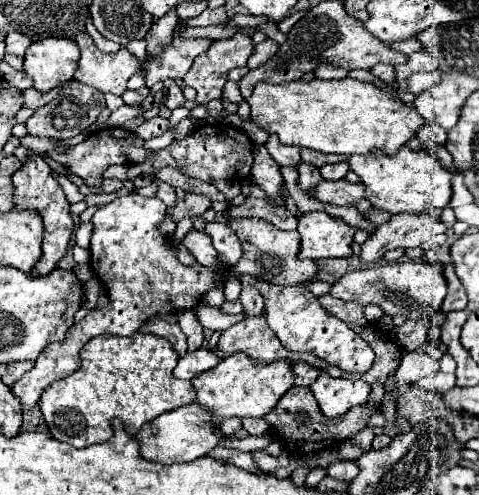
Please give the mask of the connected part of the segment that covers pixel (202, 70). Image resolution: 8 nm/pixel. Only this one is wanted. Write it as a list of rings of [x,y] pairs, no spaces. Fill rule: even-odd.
[[[237,32],[231,38],[213,42],[205,54],[197,56],[183,78],[187,86],[195,89],[195,102],[207,104],[213,98],[219,98],[227,82],[227,72],[235,66],[247,64],[251,52],[251,38]]]

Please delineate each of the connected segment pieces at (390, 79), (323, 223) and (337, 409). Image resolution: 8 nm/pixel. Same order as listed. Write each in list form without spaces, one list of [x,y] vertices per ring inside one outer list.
[[[377,64],[377,66],[371,68],[371,74],[377,76],[379,80],[383,80],[385,84],[393,84],[393,82],[395,82],[395,68],[393,68],[393,66]]]
[[[307,212],[297,226],[301,234],[299,258],[343,258],[351,256],[355,226],[349,226],[341,218],[333,218],[327,212]]]
[[[321,372],[311,386],[321,412],[327,418],[343,416],[349,408],[365,404],[371,394],[371,386],[359,378],[333,378]]]

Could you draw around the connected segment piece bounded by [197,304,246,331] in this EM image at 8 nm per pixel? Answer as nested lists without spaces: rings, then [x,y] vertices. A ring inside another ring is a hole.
[[[202,304],[197,309],[197,319],[204,328],[212,331],[223,331],[237,322],[246,318],[242,311],[237,315],[229,315],[221,312],[219,308]]]

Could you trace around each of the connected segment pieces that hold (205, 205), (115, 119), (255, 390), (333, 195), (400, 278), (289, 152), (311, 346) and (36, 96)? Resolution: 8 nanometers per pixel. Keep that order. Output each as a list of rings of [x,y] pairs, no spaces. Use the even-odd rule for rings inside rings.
[[[187,194],[185,198],[177,200],[177,206],[173,208],[173,220],[181,220],[185,216],[201,216],[211,208],[211,200],[201,194]]]
[[[121,106],[121,108],[117,108],[117,110],[113,110],[111,112],[111,116],[109,116],[109,126],[121,126],[123,122],[127,122],[127,120],[133,120],[133,118],[139,118],[139,116],[143,116],[145,114],[145,110],[143,110],[143,106]]]
[[[235,352],[221,360],[209,372],[197,376],[191,382],[197,390],[197,402],[205,408],[213,410],[215,416],[265,416],[271,412],[273,406],[281,400],[281,396],[295,384],[293,364],[289,360],[275,360],[271,364],[257,364],[253,358],[245,356],[243,352]]]
[[[323,180],[317,186],[317,192],[313,194],[313,198],[327,204],[337,204],[337,206],[355,206],[359,200],[365,198],[365,186],[361,182],[351,184],[347,180],[337,180],[337,182]]]
[[[393,262],[393,264],[379,264],[367,270],[347,272],[331,286],[331,296],[341,300],[355,300],[361,306],[377,304],[387,316],[403,316],[407,320],[421,320],[429,318],[441,310],[443,298],[447,294],[447,280],[443,276],[441,264],[431,262]]]
[[[269,136],[267,140],[267,150],[269,154],[273,156],[273,160],[279,164],[279,166],[291,166],[291,168],[297,168],[297,164],[301,164],[301,152],[297,146],[283,146],[277,136]]]
[[[239,276],[239,280],[243,286],[253,284],[255,288],[259,288],[259,292],[263,292],[267,322],[285,348],[295,352],[315,352],[319,358],[339,366],[345,372],[365,372],[371,368],[375,358],[371,346],[351,328],[347,328],[345,322],[325,312],[319,306],[317,298],[305,286],[275,286],[267,282],[257,282],[251,276]]]
[[[33,88],[23,90],[23,92],[21,92],[21,96],[23,96],[23,106],[25,106],[25,108],[33,108],[33,110],[39,108],[39,106],[45,106],[49,100],[53,100],[53,98],[57,96],[59,90],[61,90],[61,88],[55,88],[55,90],[47,92],[47,94],[41,94],[41,92],[33,90]]]

